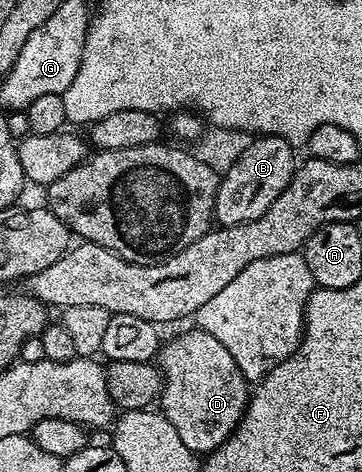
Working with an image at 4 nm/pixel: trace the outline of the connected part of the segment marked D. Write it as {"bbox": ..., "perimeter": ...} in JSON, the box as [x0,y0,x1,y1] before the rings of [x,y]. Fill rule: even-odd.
{"bbox":[157,328,249,456],"perimeter":[[[198,328],[190,329],[177,335],[172,342],[164,341],[158,351],[157,365],[161,371],[161,389],[157,406],[169,423],[177,428],[185,447],[196,456],[206,456],[233,433],[236,424],[241,420],[249,397],[249,382],[244,378],[241,368],[237,368],[237,360],[229,356],[229,351],[214,336],[209,336],[209,332]]]}

